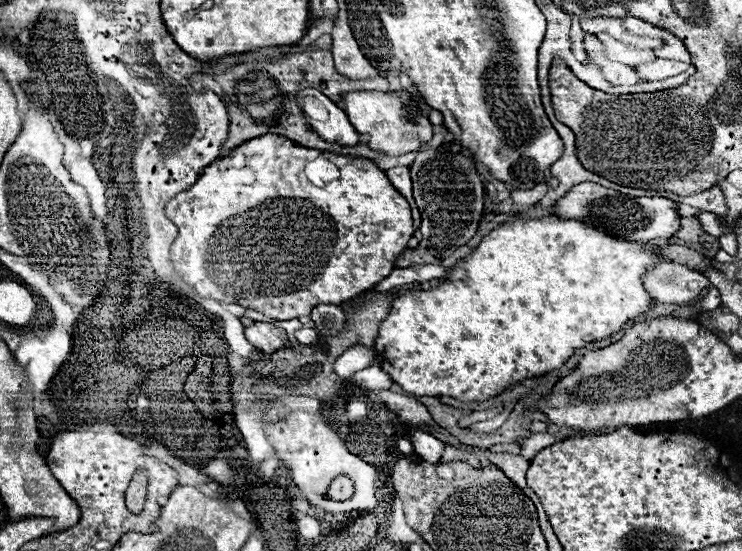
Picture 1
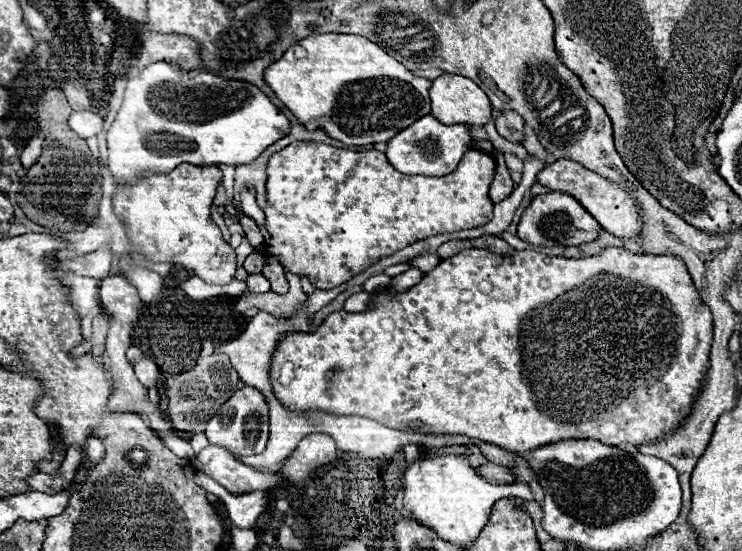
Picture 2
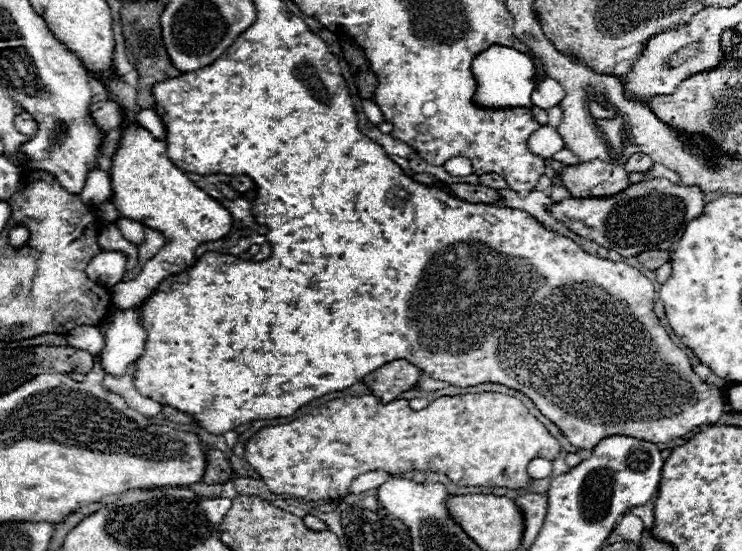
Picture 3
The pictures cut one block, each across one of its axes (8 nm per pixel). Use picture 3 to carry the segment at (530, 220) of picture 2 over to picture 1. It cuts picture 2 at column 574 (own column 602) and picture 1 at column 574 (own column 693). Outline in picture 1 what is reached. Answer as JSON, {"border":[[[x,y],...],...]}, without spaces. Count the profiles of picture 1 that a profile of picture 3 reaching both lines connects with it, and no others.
{"border":[[[582,182],[574,186],[566,196],[562,196],[554,204],[552,216],[562,220],[580,220],[608,236],[626,242],[662,242],[672,238],[680,228],[680,214],[676,212],[676,202],[662,196],[636,198],[594,182]]]}

